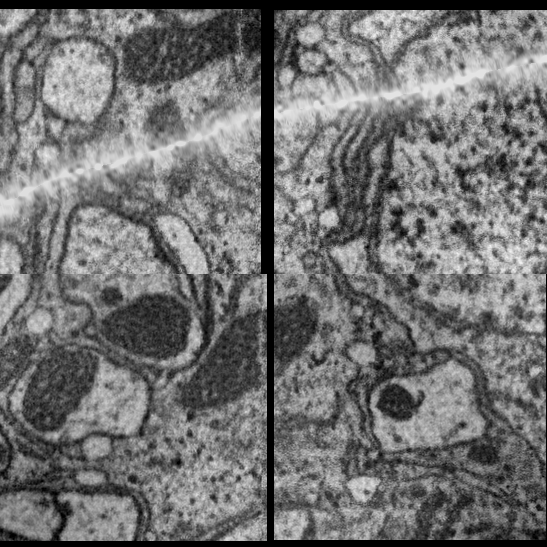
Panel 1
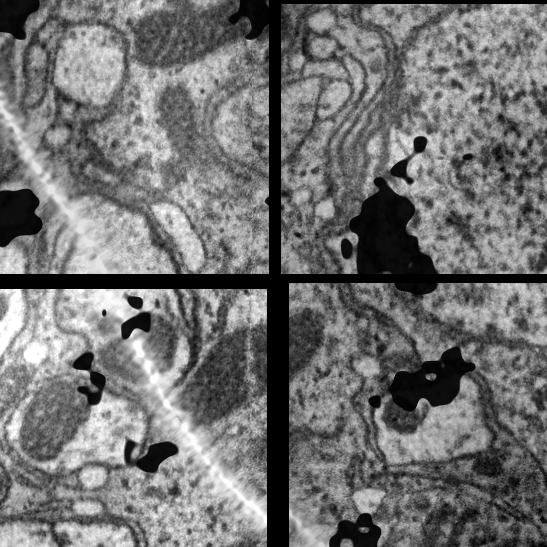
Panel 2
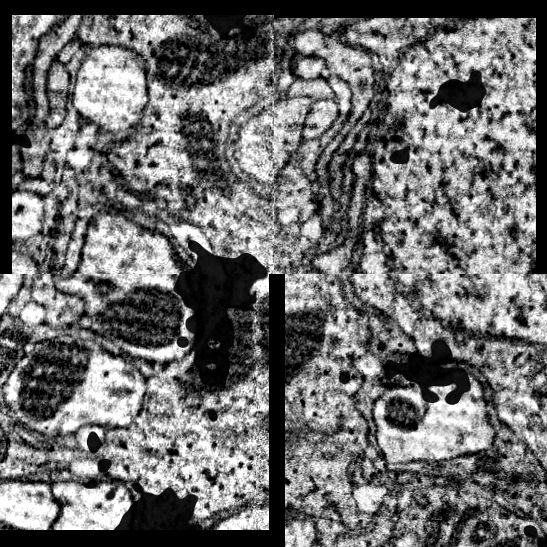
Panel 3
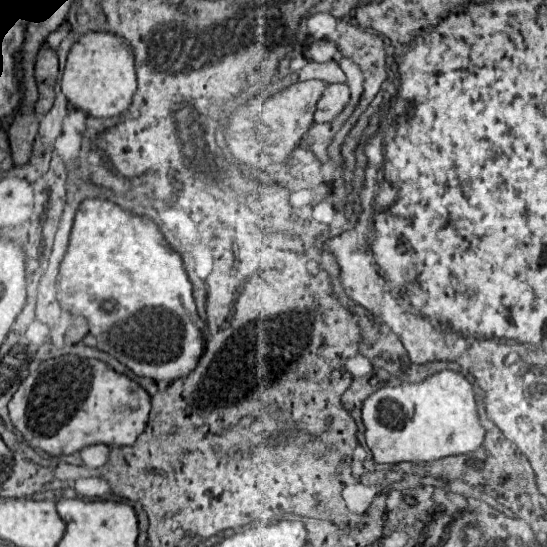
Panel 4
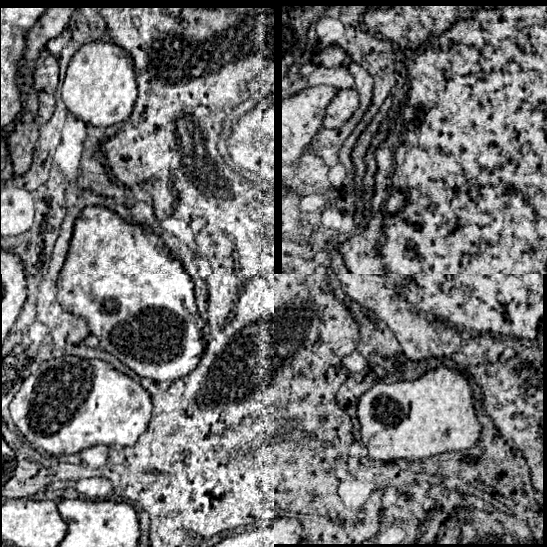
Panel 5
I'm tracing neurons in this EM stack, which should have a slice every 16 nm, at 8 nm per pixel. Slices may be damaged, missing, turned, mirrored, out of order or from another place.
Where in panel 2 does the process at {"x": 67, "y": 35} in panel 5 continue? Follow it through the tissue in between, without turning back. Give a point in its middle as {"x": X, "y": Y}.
{"x": 53, "y": 25}

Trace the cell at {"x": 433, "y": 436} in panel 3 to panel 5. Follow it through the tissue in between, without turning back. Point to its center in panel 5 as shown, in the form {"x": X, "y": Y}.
{"x": 412, "y": 420}

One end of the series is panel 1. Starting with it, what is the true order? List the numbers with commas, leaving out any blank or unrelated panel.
1, 2, 3, 4, 5

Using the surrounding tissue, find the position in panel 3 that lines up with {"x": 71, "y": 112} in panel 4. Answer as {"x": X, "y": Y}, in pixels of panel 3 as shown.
{"x": 83, "y": 127}

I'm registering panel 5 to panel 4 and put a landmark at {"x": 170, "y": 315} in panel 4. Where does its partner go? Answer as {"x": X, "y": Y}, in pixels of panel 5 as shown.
{"x": 171, "y": 315}

